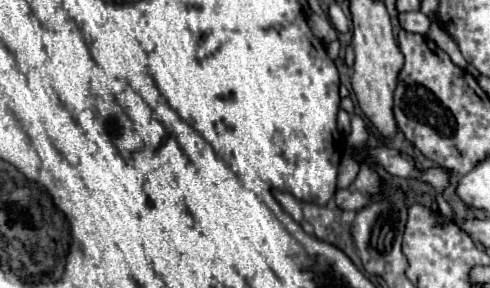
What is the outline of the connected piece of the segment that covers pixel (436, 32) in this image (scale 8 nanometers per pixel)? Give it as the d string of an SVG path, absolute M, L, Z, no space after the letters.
M432 24L430 32L428 32L428 38L432 38L432 40L450 56L450 60L452 60L456 66L460 66L460 68L466 68L466 66L468 66L468 62L464 60L464 56L460 54L460 50L458 50L458 46L456 46L456 42L454 42L438 24Z

